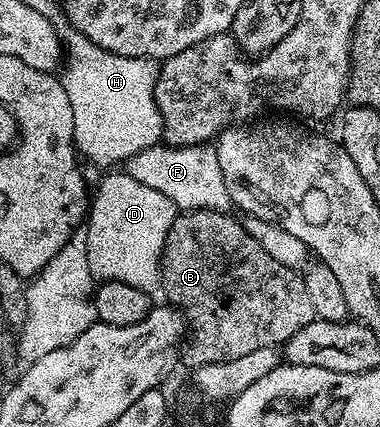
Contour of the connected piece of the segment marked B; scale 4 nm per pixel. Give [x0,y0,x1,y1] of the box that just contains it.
[160,210,316,368]

